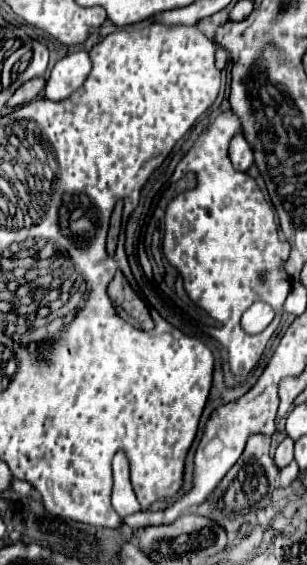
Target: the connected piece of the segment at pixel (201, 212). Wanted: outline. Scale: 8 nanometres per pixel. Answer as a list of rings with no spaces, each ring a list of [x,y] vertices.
[[[229,108],[229,110],[221,112],[213,120],[213,124],[209,124],[199,134],[199,138],[193,144],[193,148],[183,156],[183,159],[177,165],[168,184],[178,181],[188,172],[194,172],[197,178],[197,188],[175,196],[171,200],[171,204],[169,204],[169,208],[166,208],[168,218],[166,218],[165,212],[163,254],[181,272],[183,284],[185,284],[185,290],[187,290],[189,298],[197,306],[201,306],[207,314],[213,314],[213,320],[217,320],[217,328],[211,328],[211,336],[213,338],[215,338],[215,330],[219,330],[219,326],[223,324],[223,334],[225,336],[217,338],[217,340],[229,350],[231,372],[245,376],[259,362],[259,358],[261,358],[269,338],[273,336],[273,330],[277,328],[277,324],[265,328],[261,334],[249,336],[247,332],[243,332],[239,320],[241,320],[243,312],[253,302],[267,302],[275,310],[275,322],[277,322],[281,318],[283,302],[285,302],[287,294],[291,292],[291,280],[285,274],[285,270],[281,270],[283,262],[289,258],[289,244],[279,240],[276,215],[273,214],[274,209],[265,200],[265,196],[259,190],[257,182],[249,174],[239,172],[239,170],[235,170],[231,166],[228,148],[231,138],[235,134],[241,134],[241,122],[233,114],[233,110]]]

